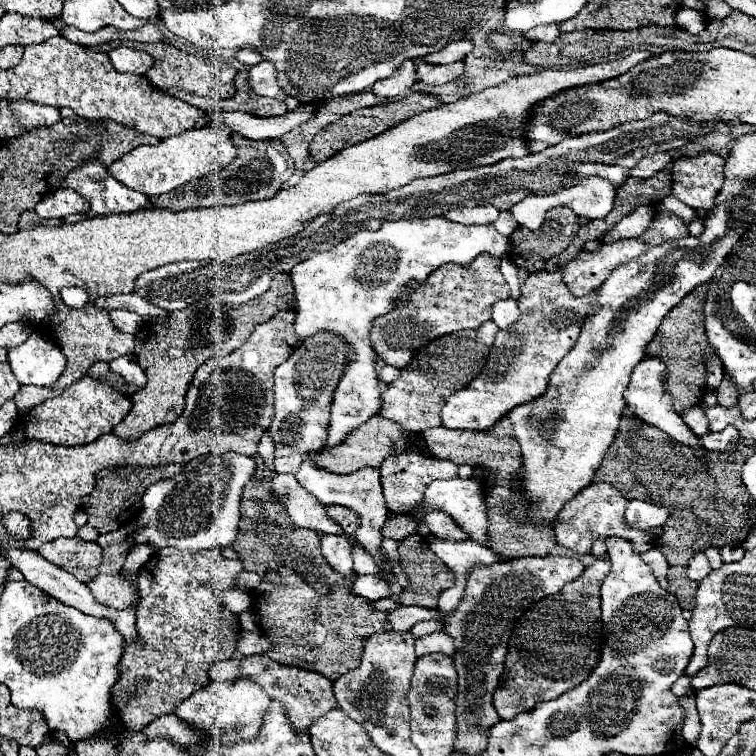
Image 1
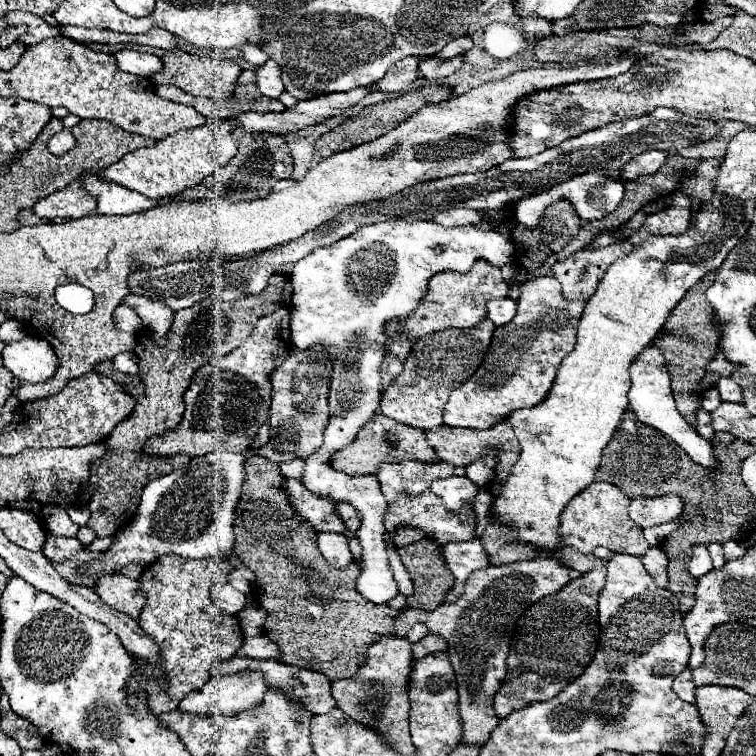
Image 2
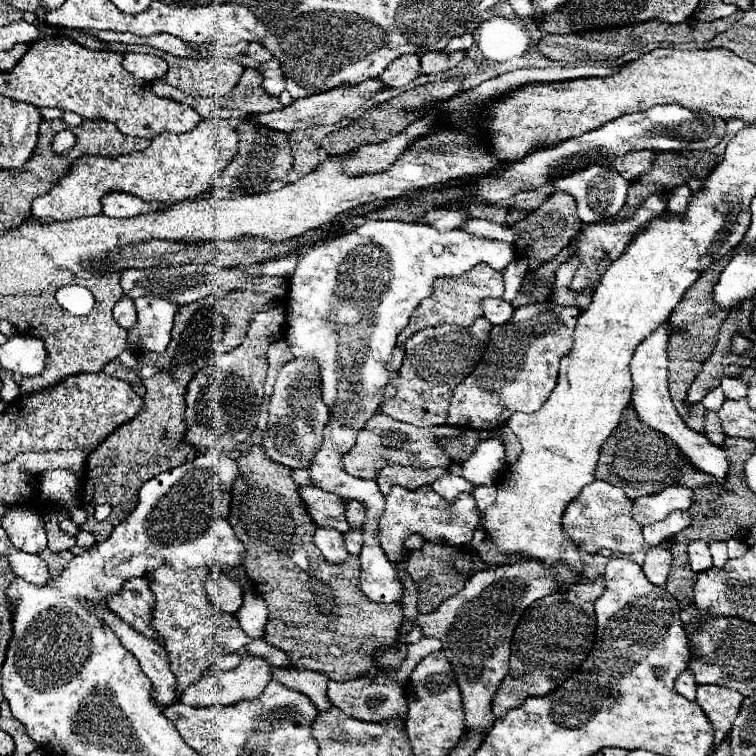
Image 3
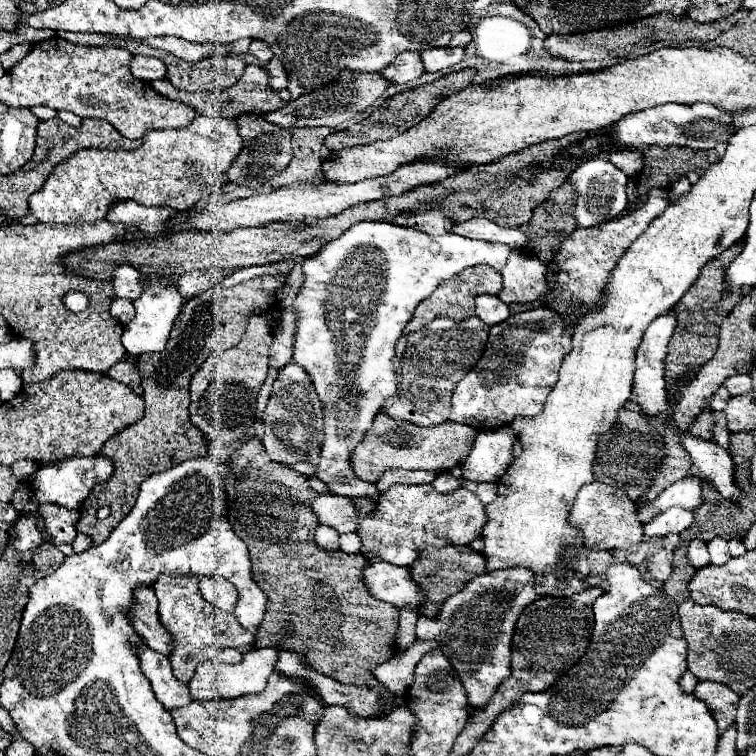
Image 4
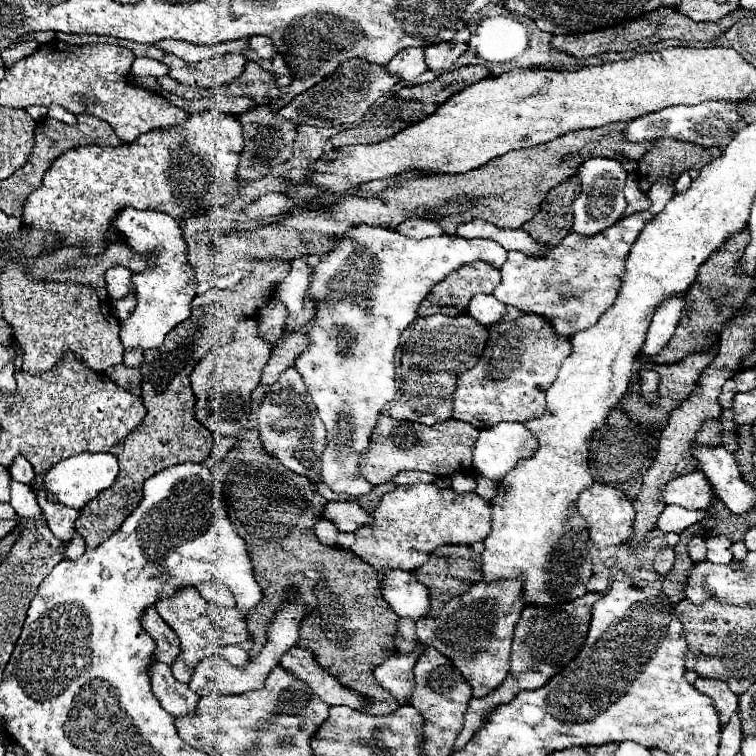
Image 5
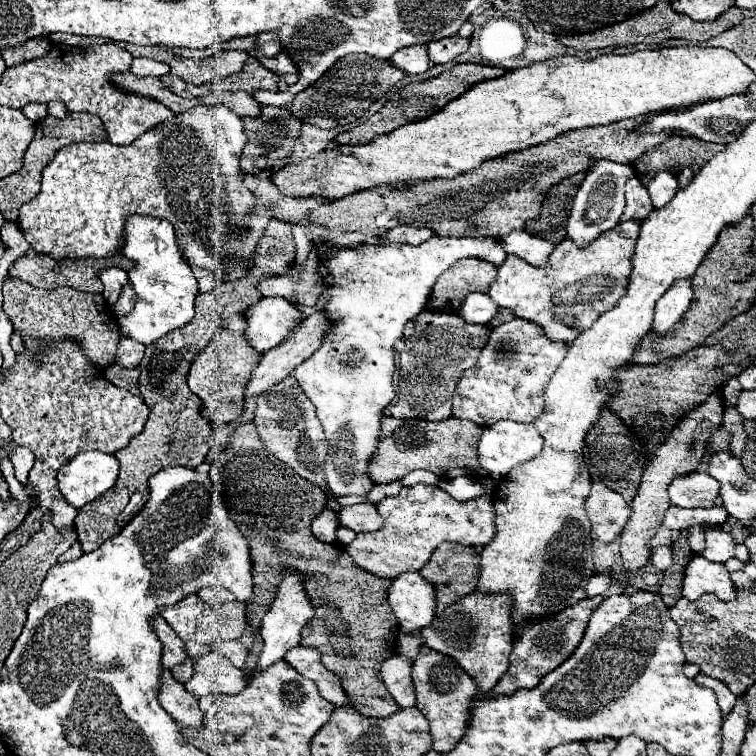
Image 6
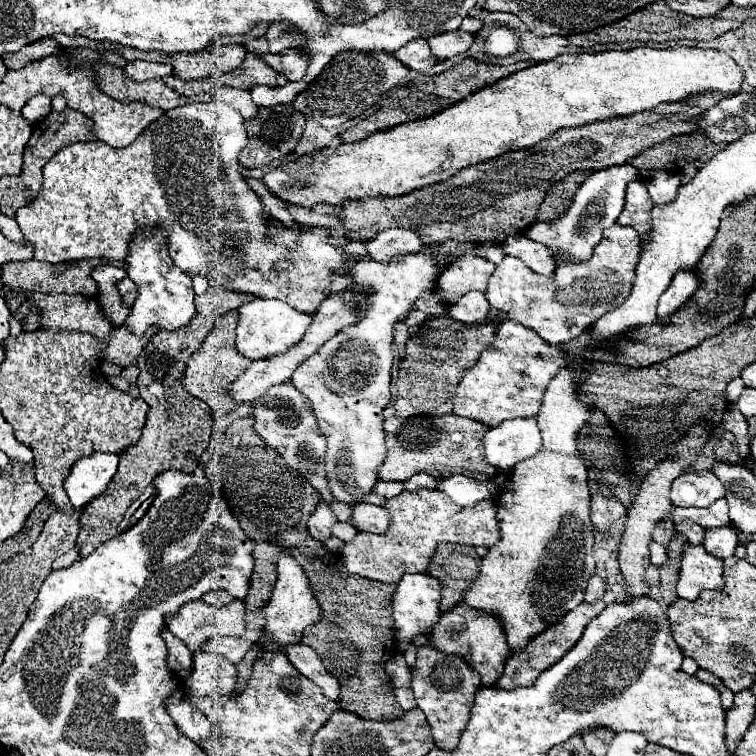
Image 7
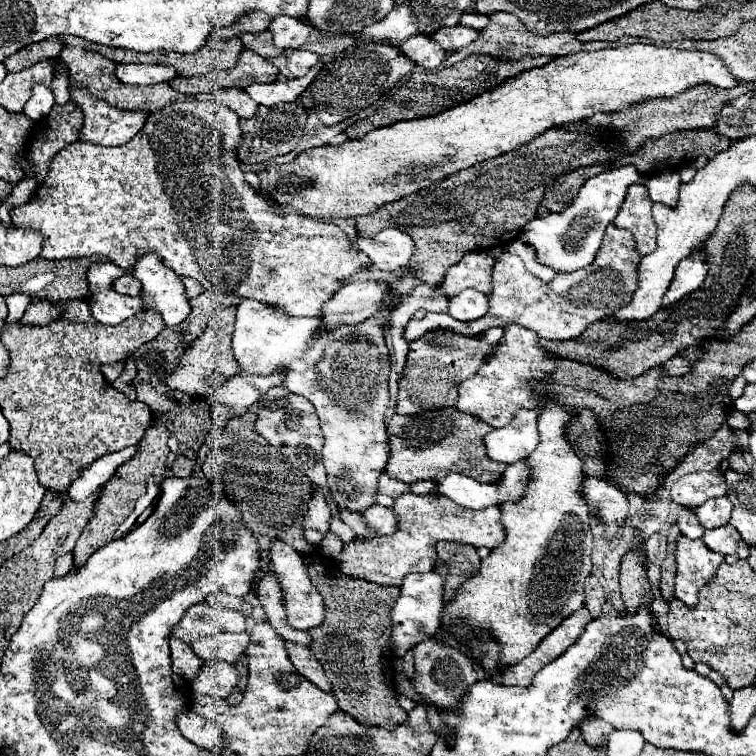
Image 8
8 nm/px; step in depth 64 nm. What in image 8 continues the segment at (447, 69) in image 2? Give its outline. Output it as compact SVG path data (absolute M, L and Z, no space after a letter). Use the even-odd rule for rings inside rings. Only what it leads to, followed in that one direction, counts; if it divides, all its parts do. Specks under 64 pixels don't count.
M454 26L448 30L438 30L436 34L430 36L444 52L458 52L462 48L466 48L468 44L472 44L478 38L478 30L474 28L466 28L466 26Z

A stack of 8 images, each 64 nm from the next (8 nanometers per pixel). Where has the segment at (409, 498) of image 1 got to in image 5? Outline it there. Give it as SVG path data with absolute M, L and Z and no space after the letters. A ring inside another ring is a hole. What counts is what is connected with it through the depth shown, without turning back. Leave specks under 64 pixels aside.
M400 472L392 478L394 484L432 484L434 480L436 476L430 472Z

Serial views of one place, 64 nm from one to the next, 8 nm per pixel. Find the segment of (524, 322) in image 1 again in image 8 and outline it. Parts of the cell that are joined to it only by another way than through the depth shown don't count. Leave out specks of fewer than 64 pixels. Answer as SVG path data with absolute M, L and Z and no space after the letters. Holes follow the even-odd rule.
M508 324L502 340L496 344L494 352L486 356L480 370L458 386L456 408L484 420L492 428L502 428L518 410L534 410L540 404L538 388L532 388L532 384L548 384L548 378L558 366L558 358L558 354L540 346L540 338L532 334L532 330Z

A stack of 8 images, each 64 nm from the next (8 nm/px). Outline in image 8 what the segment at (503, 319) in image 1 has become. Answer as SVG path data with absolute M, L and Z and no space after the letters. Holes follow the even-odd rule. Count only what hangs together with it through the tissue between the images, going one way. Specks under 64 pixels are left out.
M464 290L458 294L458 298L450 300L448 314L456 320L478 320L488 312L488 300L478 290Z

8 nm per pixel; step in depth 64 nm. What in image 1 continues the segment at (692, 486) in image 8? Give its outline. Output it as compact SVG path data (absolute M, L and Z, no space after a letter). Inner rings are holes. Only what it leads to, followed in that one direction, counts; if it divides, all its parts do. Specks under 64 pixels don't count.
M630 500L628 508L626 508L626 524L630 528L638 528L638 530L648 530L648 528L656 528L662 526L668 518L668 508L660 508L654 504L648 504L644 500Z

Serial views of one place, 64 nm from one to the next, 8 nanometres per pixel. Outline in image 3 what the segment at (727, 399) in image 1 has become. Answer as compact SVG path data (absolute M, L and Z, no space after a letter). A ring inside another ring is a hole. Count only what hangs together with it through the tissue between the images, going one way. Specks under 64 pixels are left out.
M724 378L720 388L724 390L726 398L730 400L738 400L738 398L744 398L746 396L746 382L742 378Z

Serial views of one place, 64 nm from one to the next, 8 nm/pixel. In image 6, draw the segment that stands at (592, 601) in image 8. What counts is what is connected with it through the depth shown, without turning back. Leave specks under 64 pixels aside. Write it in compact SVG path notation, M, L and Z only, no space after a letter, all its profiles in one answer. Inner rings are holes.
M600 572L600 574L594 574L586 586L586 596L592 598L592 596L604 596L608 592L612 584L612 574L610 572Z

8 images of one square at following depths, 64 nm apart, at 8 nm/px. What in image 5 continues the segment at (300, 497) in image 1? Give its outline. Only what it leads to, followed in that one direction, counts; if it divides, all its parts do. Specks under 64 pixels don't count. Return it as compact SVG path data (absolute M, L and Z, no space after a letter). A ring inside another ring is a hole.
M326 502L322 510L322 518L332 522L340 532L354 532L364 526L364 522L372 522L370 514L362 510L356 502Z

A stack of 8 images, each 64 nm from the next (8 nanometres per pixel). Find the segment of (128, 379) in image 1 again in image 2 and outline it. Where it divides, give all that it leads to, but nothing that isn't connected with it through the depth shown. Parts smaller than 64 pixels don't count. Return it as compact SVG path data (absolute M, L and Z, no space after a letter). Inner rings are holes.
M124 352L124 354L118 354L114 360L112 360L112 366L114 370L120 370L124 374L130 374L130 376L140 376L138 372L138 364L136 364L136 356L132 352Z

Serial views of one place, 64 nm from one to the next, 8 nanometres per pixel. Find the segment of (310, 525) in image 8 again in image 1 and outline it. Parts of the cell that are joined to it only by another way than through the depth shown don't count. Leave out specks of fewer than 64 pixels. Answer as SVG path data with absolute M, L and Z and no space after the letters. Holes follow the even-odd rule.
M326 534L320 538L320 546L322 546L322 556L338 574L342 576L356 574L352 566L352 542L348 540L348 536Z

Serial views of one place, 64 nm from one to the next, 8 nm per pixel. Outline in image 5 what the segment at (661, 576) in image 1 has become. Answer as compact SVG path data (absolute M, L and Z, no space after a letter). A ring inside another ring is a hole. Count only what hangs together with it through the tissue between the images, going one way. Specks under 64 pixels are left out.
M660 548L654 556L654 572L658 576L666 576L672 570L672 562L674 562L672 548Z

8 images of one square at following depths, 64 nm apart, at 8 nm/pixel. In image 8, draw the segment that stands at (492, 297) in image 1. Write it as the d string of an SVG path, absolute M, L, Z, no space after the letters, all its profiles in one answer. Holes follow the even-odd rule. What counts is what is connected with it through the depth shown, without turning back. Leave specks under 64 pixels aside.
M472 250L464 254L458 264L448 268L440 284L440 290L446 298L454 298L466 288L476 288L482 294L488 294L492 268L494 268L494 258L490 258L488 252Z

